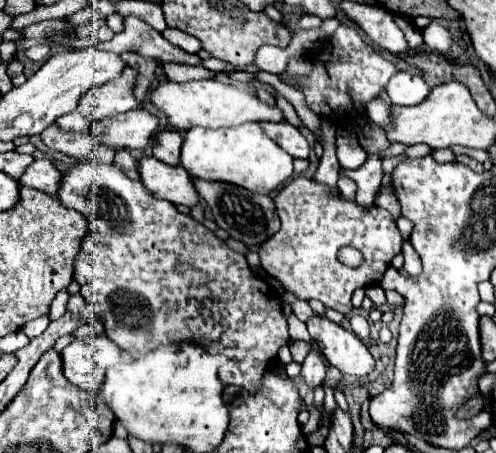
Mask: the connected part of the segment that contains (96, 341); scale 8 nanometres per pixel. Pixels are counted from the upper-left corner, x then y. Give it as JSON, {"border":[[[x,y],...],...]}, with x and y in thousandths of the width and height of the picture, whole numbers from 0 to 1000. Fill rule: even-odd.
{"border":[[[212,740],[163,744],[123,775],[127,823],[147,850],[171,863],[200,863],[212,819],[220,806],[232,806],[244,784],[248,770]]]}

